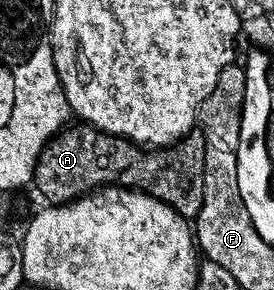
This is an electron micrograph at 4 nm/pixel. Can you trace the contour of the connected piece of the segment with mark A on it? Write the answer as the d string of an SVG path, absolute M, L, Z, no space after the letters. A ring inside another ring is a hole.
M73 124L62 129L47 142L39 155L37 165L33 168L32 184L37 185L38 191L46 197L46 202L64 205L66 201L86 196L94 189L120 185L126 189L140 189L142 193L150 193L155 199L170 205L183 218L197 218L199 207L203 207L203 171L204 160L207 156L205 136L201 131L190 131L173 145L142 147L134 141L99 131L93 125Z

